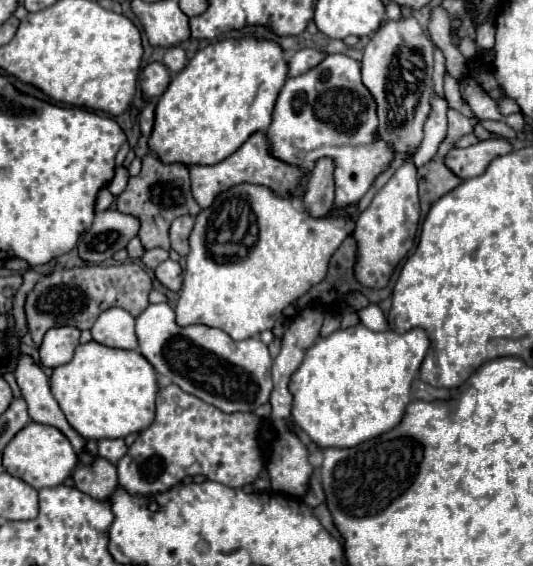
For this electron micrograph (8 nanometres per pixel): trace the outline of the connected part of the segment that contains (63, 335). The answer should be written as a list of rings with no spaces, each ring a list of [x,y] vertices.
[[[74,327],[50,329],[40,347],[40,363],[50,369],[56,369],[56,367],[68,363],[74,355],[74,349],[78,343],[80,343],[78,329],[74,329]]]

